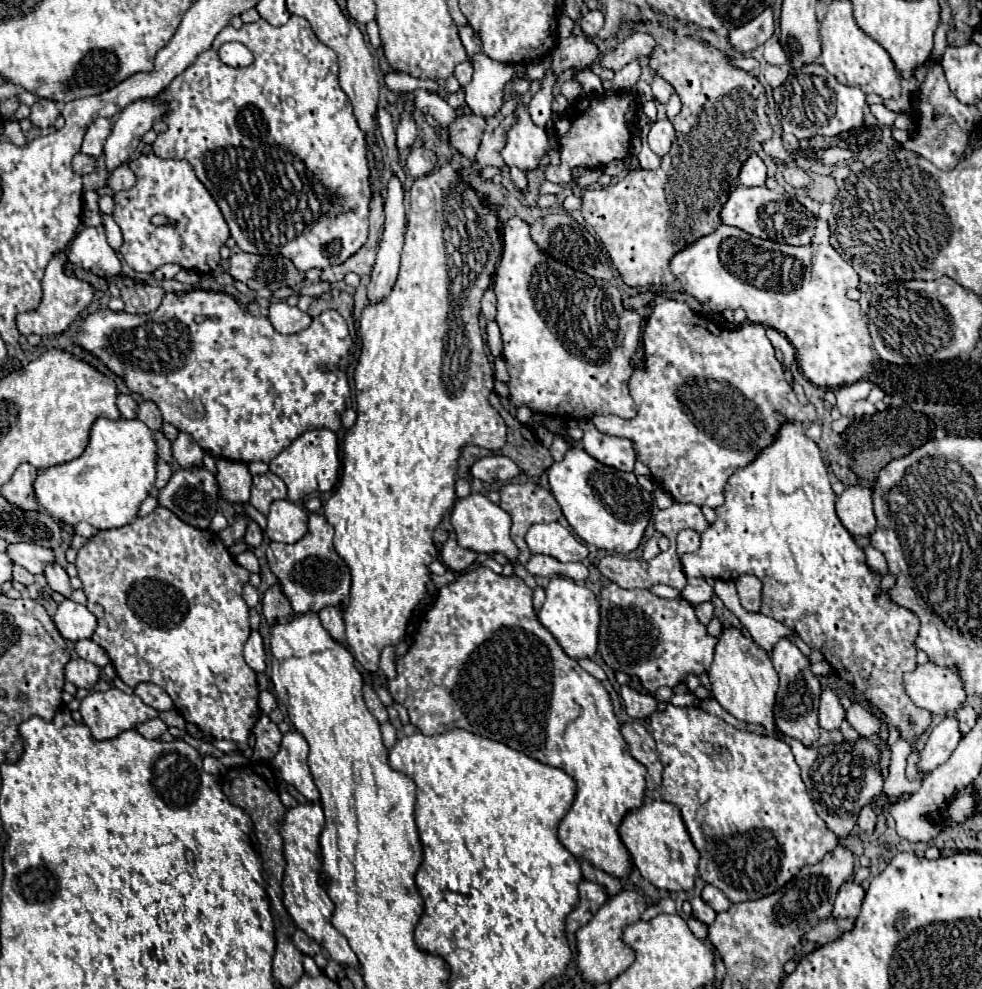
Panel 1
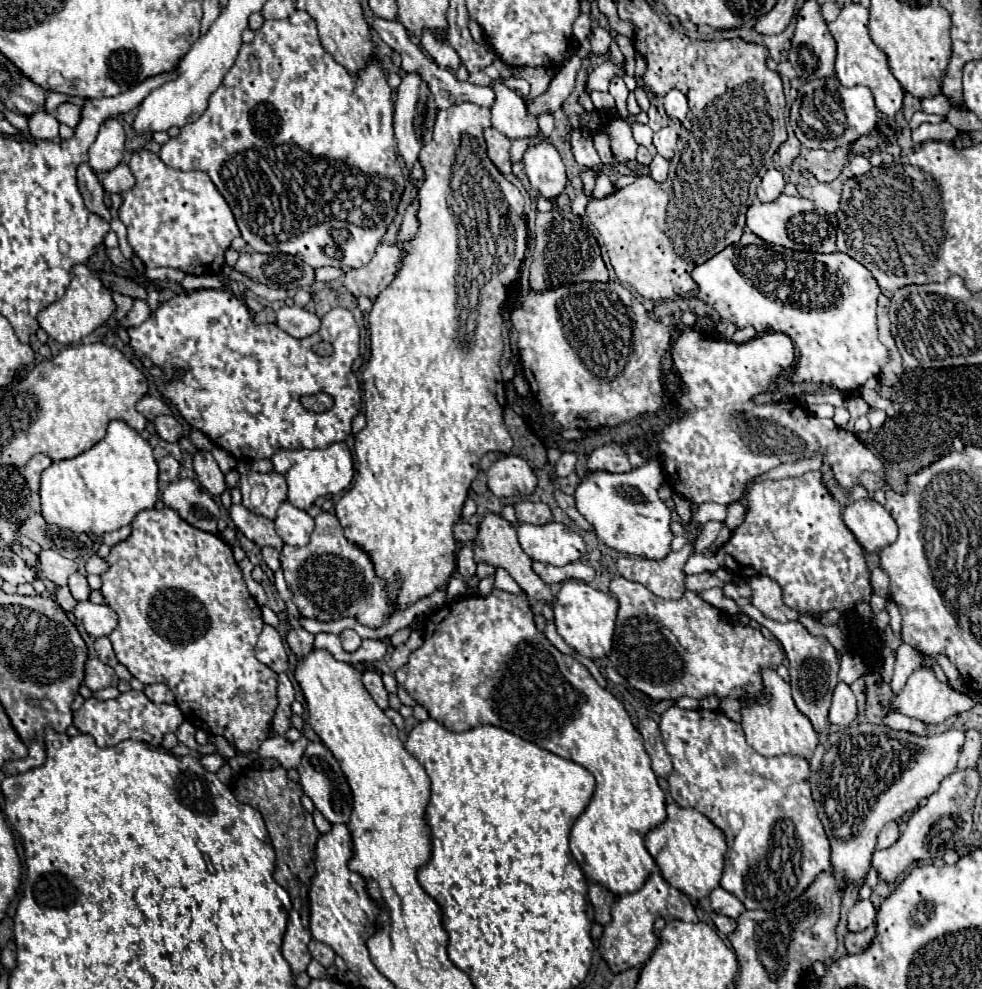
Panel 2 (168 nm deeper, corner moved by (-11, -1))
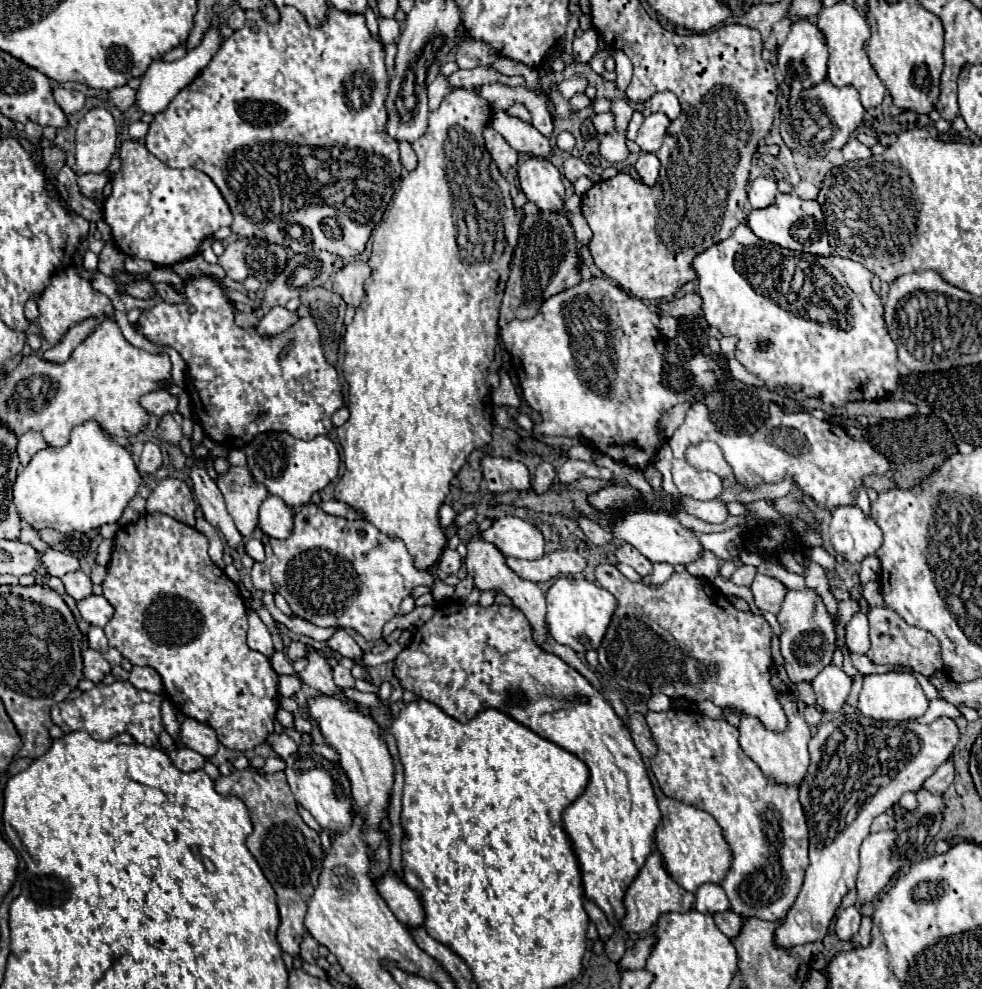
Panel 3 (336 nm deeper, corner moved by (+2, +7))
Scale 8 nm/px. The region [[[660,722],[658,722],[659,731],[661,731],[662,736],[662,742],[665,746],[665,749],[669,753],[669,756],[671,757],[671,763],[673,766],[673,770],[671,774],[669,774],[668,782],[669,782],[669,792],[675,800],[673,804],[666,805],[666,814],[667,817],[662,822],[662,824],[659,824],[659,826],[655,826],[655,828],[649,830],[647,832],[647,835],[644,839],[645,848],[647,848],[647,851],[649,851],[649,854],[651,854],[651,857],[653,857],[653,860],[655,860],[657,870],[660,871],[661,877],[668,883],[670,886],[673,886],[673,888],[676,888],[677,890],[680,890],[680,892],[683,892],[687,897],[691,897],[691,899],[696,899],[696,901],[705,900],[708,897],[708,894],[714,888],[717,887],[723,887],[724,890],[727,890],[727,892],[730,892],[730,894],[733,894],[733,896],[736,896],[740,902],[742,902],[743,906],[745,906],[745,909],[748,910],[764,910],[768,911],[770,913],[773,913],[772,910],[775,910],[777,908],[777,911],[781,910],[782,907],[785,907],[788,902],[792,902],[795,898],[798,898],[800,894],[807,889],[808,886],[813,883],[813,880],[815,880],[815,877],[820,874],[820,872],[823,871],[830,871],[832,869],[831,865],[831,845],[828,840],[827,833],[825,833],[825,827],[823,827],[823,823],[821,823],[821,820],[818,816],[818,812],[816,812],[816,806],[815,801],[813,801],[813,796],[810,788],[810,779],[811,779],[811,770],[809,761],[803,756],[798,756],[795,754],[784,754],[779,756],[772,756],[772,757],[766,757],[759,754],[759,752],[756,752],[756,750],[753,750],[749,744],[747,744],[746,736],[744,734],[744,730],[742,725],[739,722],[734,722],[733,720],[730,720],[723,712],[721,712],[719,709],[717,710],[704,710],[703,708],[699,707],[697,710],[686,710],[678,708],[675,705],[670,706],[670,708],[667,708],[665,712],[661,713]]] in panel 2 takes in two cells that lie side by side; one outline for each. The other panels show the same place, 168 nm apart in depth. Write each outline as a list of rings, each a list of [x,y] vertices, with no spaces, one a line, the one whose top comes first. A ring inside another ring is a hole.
[[[672,705],[670,708],[667,708],[665,712],[661,713],[660,718],[660,722],[658,722],[659,731],[661,731],[662,742],[671,757],[673,766],[673,770],[668,777],[668,790],[673,800],[675,800],[674,803],[677,803],[682,808],[695,808],[695,810],[701,812],[715,827],[723,832],[726,838],[728,851],[724,854],[724,867],[720,878],[720,887],[723,887],[724,890],[736,896],[740,902],[742,902],[743,906],[745,906],[745,909],[764,910],[773,913],[772,910],[777,908],[777,911],[779,911],[782,907],[785,907],[788,902],[792,902],[792,900],[798,898],[800,894],[813,883],[813,880],[815,880],[815,877],[818,876],[820,872],[830,871],[832,869],[831,845],[827,833],[825,833],[825,827],[823,827],[818,812],[816,812],[815,801],[813,801],[810,788],[811,770],[807,759],[795,754],[784,754],[772,757],[762,756],[747,744],[742,725],[739,722],[730,720],[719,709],[704,710],[699,707],[697,710],[682,710]]]
[[[677,803],[668,804],[666,814],[662,824],[647,832],[645,848],[655,860],[661,877],[670,886],[697,902],[705,900],[714,888],[720,887],[724,854],[728,851],[726,838],[719,828],[695,808],[682,808]]]

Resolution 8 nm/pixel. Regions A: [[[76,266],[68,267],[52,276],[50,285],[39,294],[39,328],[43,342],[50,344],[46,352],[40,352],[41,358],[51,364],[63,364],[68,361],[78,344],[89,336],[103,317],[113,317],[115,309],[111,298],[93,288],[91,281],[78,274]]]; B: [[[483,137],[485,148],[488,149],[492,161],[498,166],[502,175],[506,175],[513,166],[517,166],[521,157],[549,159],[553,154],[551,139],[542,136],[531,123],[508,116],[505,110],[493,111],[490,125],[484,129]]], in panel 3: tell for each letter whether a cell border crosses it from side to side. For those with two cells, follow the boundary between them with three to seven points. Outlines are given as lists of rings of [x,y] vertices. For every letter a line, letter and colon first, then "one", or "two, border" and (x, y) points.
A: two, border (102, 317), (88, 317), (76, 323), (57, 343), (51, 346)
B: two, border (490, 124), (505, 141), (521, 156)

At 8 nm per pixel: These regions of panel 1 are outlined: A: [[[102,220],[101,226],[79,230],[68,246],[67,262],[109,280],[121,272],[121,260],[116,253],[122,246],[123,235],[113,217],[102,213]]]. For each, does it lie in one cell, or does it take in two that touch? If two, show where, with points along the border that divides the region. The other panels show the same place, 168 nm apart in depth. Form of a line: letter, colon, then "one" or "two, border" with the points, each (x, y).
A: two, border (101, 225), (108, 244), (116, 252)

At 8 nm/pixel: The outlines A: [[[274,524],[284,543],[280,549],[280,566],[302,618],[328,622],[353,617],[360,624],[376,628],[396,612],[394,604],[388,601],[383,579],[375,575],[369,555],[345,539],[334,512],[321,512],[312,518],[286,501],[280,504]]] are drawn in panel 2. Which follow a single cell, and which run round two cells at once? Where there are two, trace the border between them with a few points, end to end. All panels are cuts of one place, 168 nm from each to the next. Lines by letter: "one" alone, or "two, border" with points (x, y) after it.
A: two, border (314, 518), (314, 526), (305, 544), (301, 546), (284, 545)

